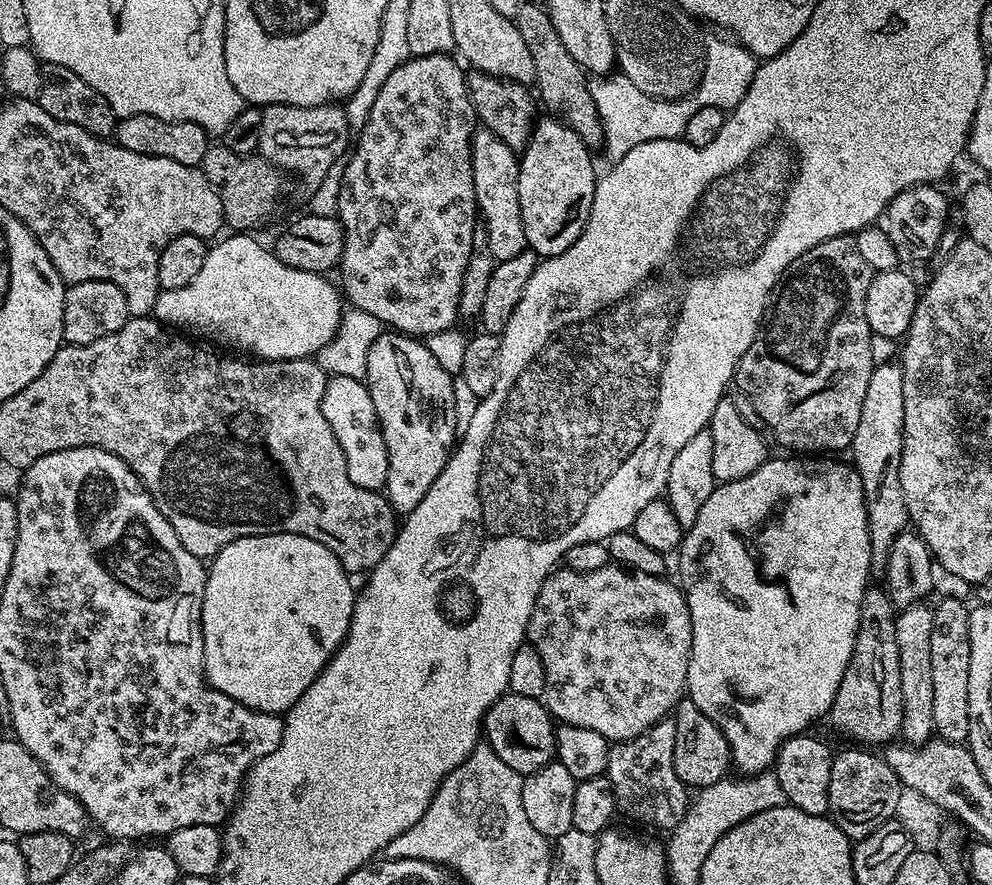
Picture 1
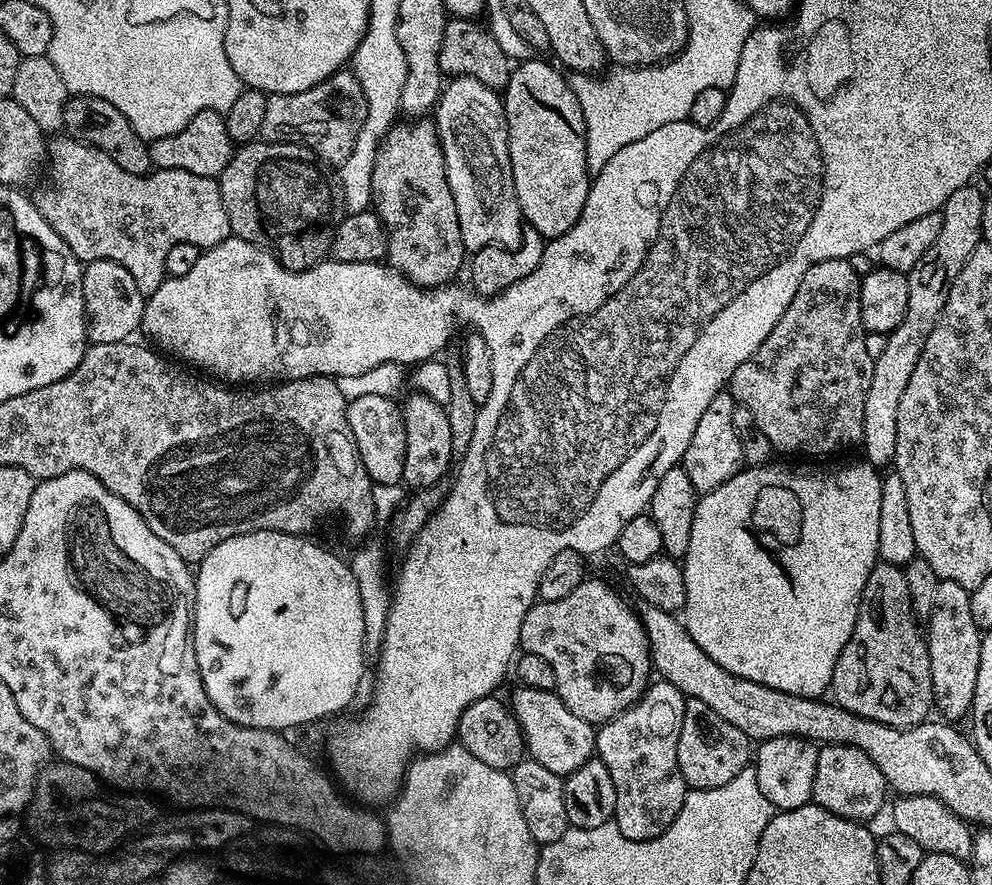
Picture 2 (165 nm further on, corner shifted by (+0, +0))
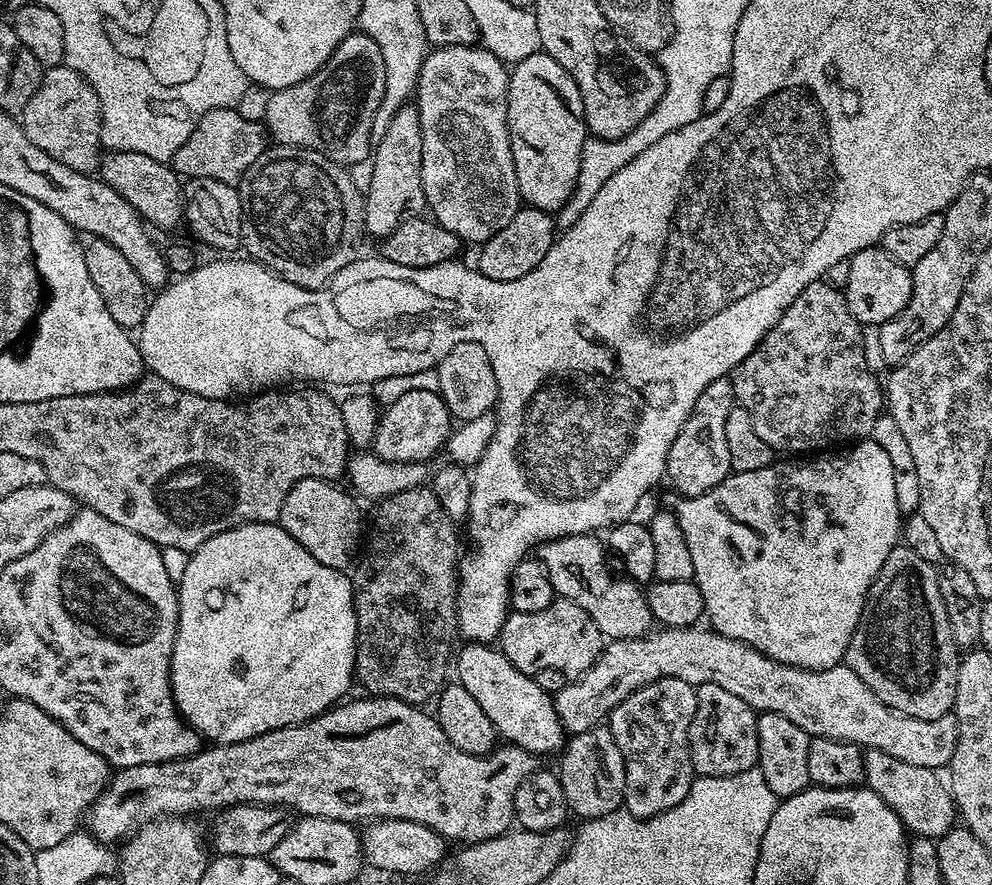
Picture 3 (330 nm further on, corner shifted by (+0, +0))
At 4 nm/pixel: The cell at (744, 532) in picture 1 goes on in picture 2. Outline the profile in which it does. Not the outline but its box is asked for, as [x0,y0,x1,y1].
[682,463,882,698]

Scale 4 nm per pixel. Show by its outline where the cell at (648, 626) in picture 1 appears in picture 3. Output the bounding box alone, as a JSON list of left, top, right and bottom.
[498,598,606,678]

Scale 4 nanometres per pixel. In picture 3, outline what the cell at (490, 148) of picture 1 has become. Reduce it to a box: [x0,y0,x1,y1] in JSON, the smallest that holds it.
[414,44,522,246]

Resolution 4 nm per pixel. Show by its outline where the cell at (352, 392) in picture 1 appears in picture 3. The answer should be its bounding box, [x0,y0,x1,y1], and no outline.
[371,388,454,464]

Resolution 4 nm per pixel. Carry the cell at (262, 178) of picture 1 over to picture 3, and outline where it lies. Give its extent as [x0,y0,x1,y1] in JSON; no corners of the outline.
[238,144,366,288]

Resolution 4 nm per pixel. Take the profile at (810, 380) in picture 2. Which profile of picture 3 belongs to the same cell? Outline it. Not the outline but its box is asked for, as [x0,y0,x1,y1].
[730,279,886,454]

